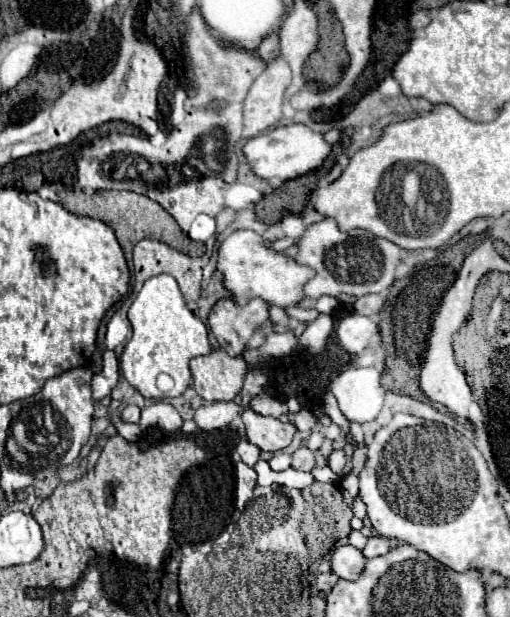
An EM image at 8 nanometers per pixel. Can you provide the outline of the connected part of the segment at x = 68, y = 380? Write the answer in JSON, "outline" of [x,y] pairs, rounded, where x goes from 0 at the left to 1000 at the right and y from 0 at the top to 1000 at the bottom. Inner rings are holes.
{"outline":[[[149,595],[149,598],[137,598],[114,611],[102,611],[86,621],[78,640],[82,647],[98,650],[102,660],[114,660],[114,669],[118,676],[125,679],[125,686],[137,692],[141,699],[141,715],[137,715],[137,728],[129,731],[129,754],[141,750],[161,724],[169,721],[173,708],[176,708],[176,689],[180,689],[180,673],[184,673],[184,660],[180,660],[180,627],[176,627],[176,618],[180,618],[180,601],[173,595]],[[149,614],[165,614],[165,624],[153,624]]]}

